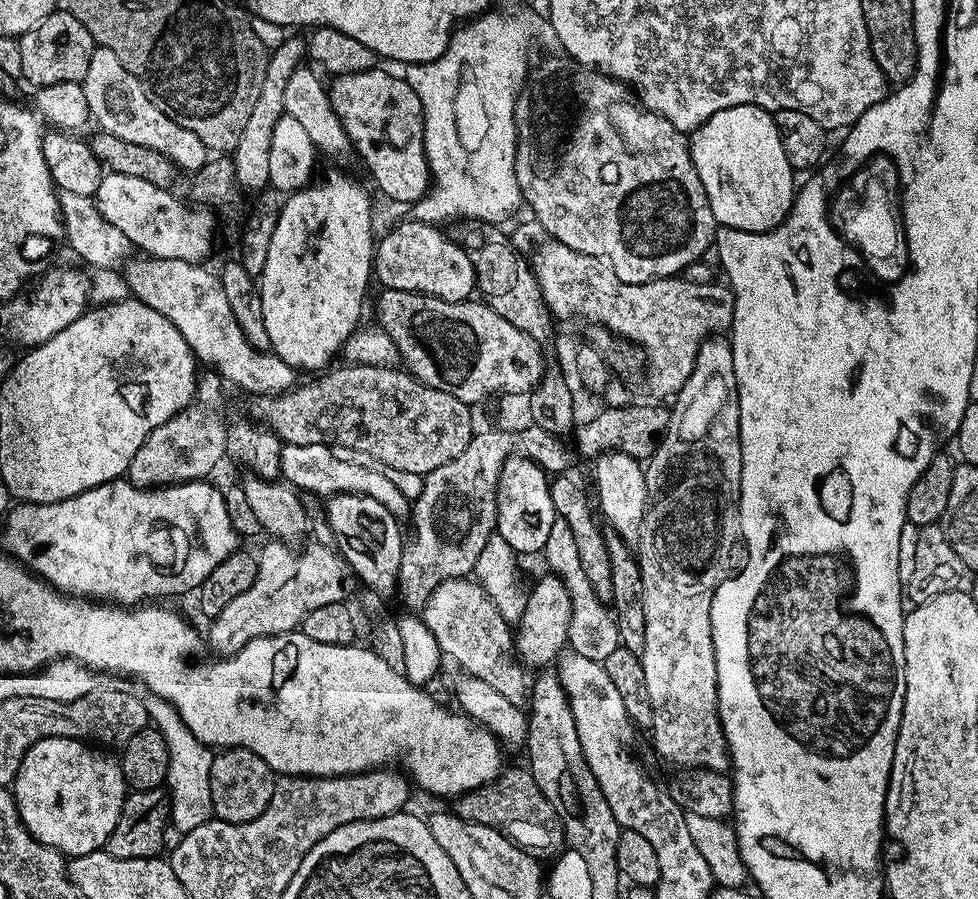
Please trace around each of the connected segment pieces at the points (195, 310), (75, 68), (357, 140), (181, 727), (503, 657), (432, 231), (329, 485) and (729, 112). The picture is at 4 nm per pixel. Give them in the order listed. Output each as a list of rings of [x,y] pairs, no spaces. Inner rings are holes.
[[[132,258],[123,265],[122,275],[128,284],[129,293],[135,299],[141,300],[146,306],[158,310],[160,316],[164,316],[170,322],[174,322],[176,332],[186,338],[186,342],[192,348],[192,355],[200,360],[211,371],[217,372],[220,379],[229,385],[237,384],[244,392],[252,392],[256,396],[283,396],[285,392],[297,387],[297,369],[291,368],[286,362],[282,362],[274,354],[260,352],[254,348],[251,342],[242,334],[242,326],[234,318],[230,310],[230,302],[226,302],[226,290],[222,290],[222,282],[215,271],[204,268],[203,263],[191,264],[181,260],[158,260],[155,258]]]
[[[66,10],[51,12],[37,28],[19,37],[19,41],[22,50],[22,77],[25,81],[36,84],[37,89],[62,82],[79,84],[86,78],[94,45],[90,30],[86,30],[86,26],[82,26],[74,14]]]
[[[377,66],[368,72],[348,72],[337,76],[331,81],[330,95],[334,114],[342,122],[344,132],[352,141],[355,155],[364,159],[370,175],[376,179],[376,184],[392,200],[411,206],[423,199],[430,191],[430,173],[428,159],[424,149],[424,111],[418,94],[408,85],[407,80],[399,75],[391,76],[383,72],[383,67]]]
[[[151,694],[145,695],[143,701],[148,708],[151,727],[160,732],[169,750],[166,788],[170,793],[170,824],[173,829],[177,828],[177,833],[183,834],[213,819],[214,813],[210,798],[210,766],[214,752],[207,744],[198,742],[194,734],[190,734],[190,730],[184,725],[182,718],[170,702]]]
[[[461,578],[458,580],[447,580],[442,582],[432,591],[432,597],[422,611],[424,624],[438,640],[438,646],[445,657],[453,660],[453,665],[459,666],[463,671],[470,673],[474,678],[482,678],[489,686],[494,686],[498,694],[509,702],[524,706],[530,700],[530,676],[525,667],[520,664],[514,651],[514,632],[498,614],[498,606],[490,602],[486,590],[475,579]]]
[[[407,218],[384,237],[374,248],[374,276],[381,289],[421,292],[446,302],[462,302],[477,291],[474,266],[466,258],[466,250],[452,239],[443,227]]]
[[[284,444],[280,476],[304,494],[313,492],[314,495],[325,496],[325,498],[342,494],[367,496],[370,500],[382,502],[382,506],[390,510],[390,514],[397,518],[407,517],[410,512],[410,502],[398,491],[398,486],[394,486],[394,482],[386,478],[379,467],[367,468],[366,466],[353,466],[350,462],[341,462],[332,453],[331,447],[326,444],[318,446]]]
[[[753,104],[718,110],[718,114],[714,114],[702,127],[691,133],[690,151],[694,170],[702,180],[702,190],[706,190],[710,210],[714,210],[714,218],[721,229],[733,228],[736,234],[768,232],[788,217],[798,184],[792,181],[794,169],[790,162],[786,162],[786,150],[782,150],[782,138],[778,134],[773,113]]]

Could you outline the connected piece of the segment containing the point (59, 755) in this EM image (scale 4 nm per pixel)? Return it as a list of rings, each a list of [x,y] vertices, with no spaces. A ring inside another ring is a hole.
[[[47,736],[26,750],[14,795],[28,833],[71,858],[99,852],[107,845],[124,805],[126,785],[115,755],[82,740]]]

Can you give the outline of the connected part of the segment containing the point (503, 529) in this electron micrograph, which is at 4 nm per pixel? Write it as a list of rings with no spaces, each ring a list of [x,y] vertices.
[[[511,456],[502,466],[496,491],[496,532],[516,553],[543,553],[546,538],[550,538],[550,526],[558,518],[550,498],[551,489],[549,473],[527,456]]]

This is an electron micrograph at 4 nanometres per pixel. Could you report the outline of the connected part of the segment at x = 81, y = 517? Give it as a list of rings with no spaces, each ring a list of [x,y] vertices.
[[[127,478],[111,480],[102,486],[94,486],[74,498],[66,498],[62,502],[49,504],[17,503],[7,513],[8,521],[4,524],[3,551],[17,564],[23,564],[33,577],[47,580],[49,588],[55,588],[57,593],[65,596],[83,598],[88,602],[107,602],[113,606],[140,606],[143,600],[156,600],[159,596],[184,596],[187,592],[195,593],[201,582],[210,578],[210,573],[221,562],[226,562],[230,554],[238,551],[238,537],[230,526],[230,514],[226,514],[224,492],[208,484],[207,479],[191,480],[185,484],[170,484],[167,488],[139,488],[128,481]]]

